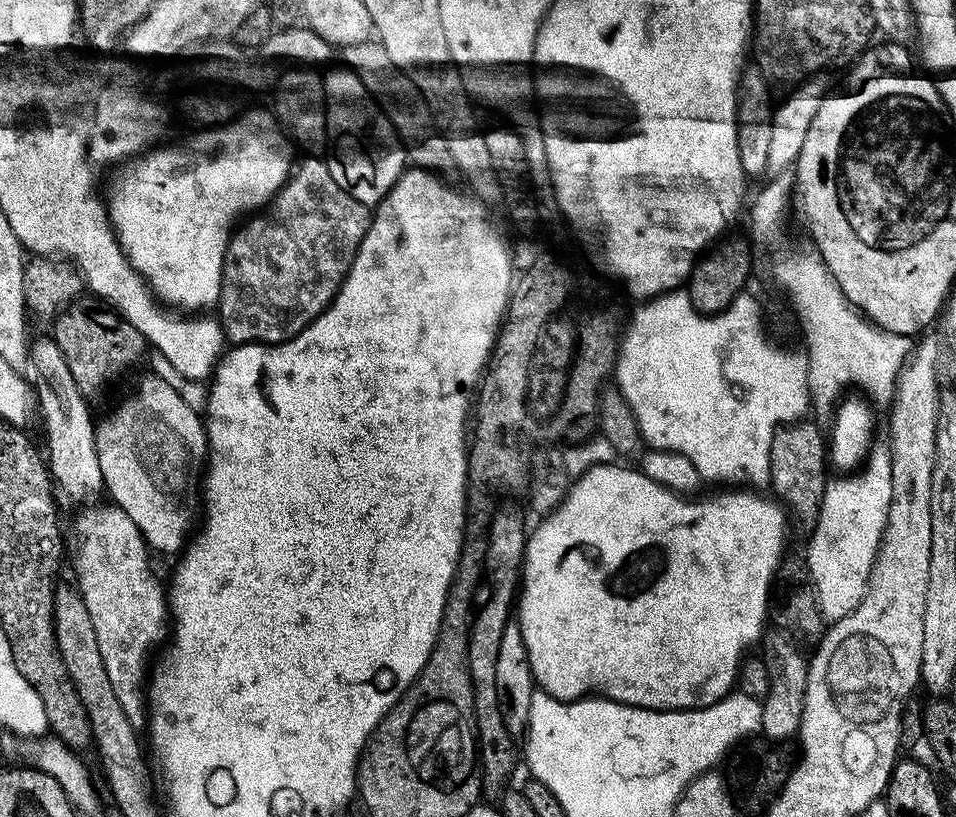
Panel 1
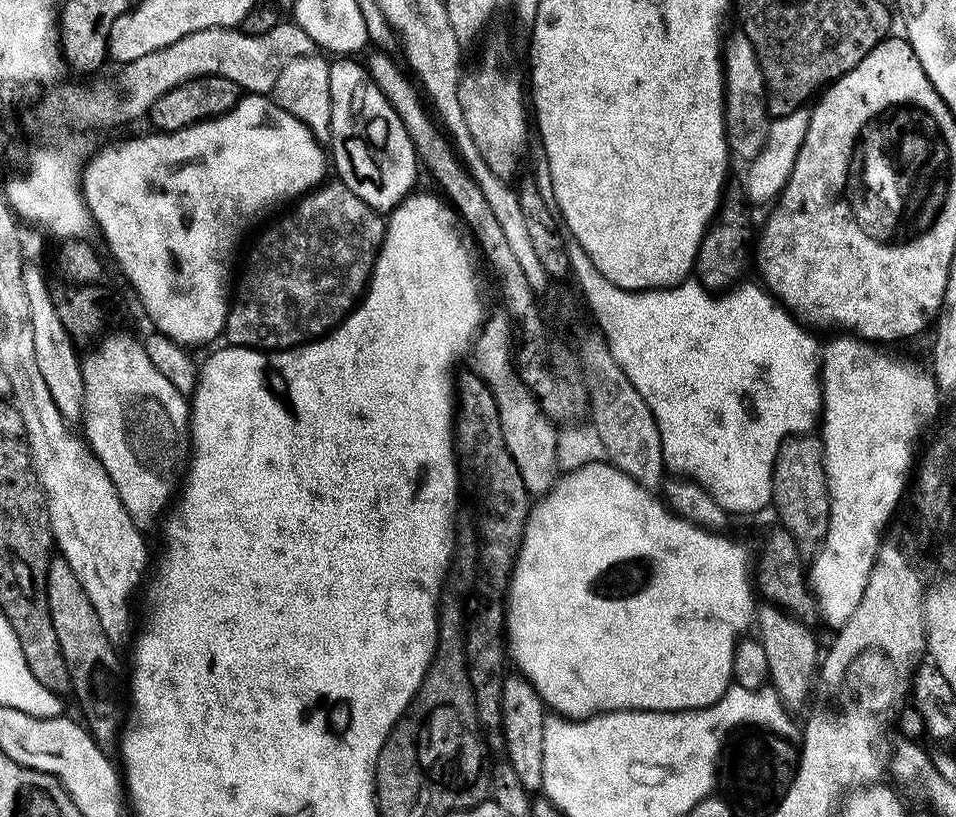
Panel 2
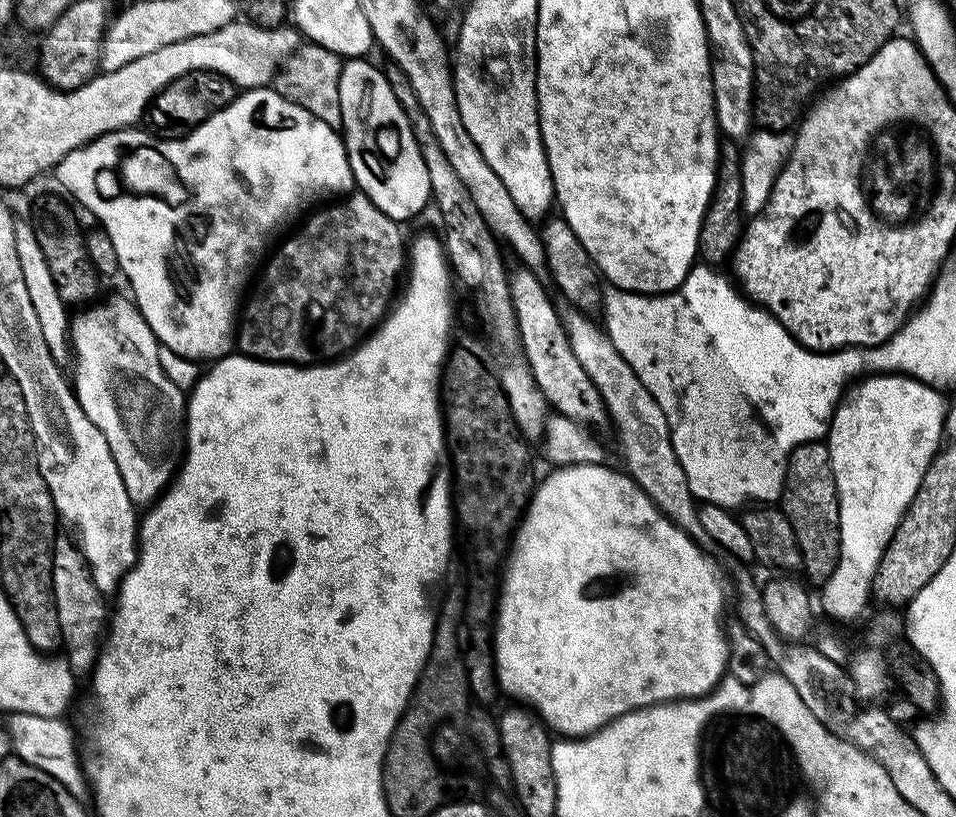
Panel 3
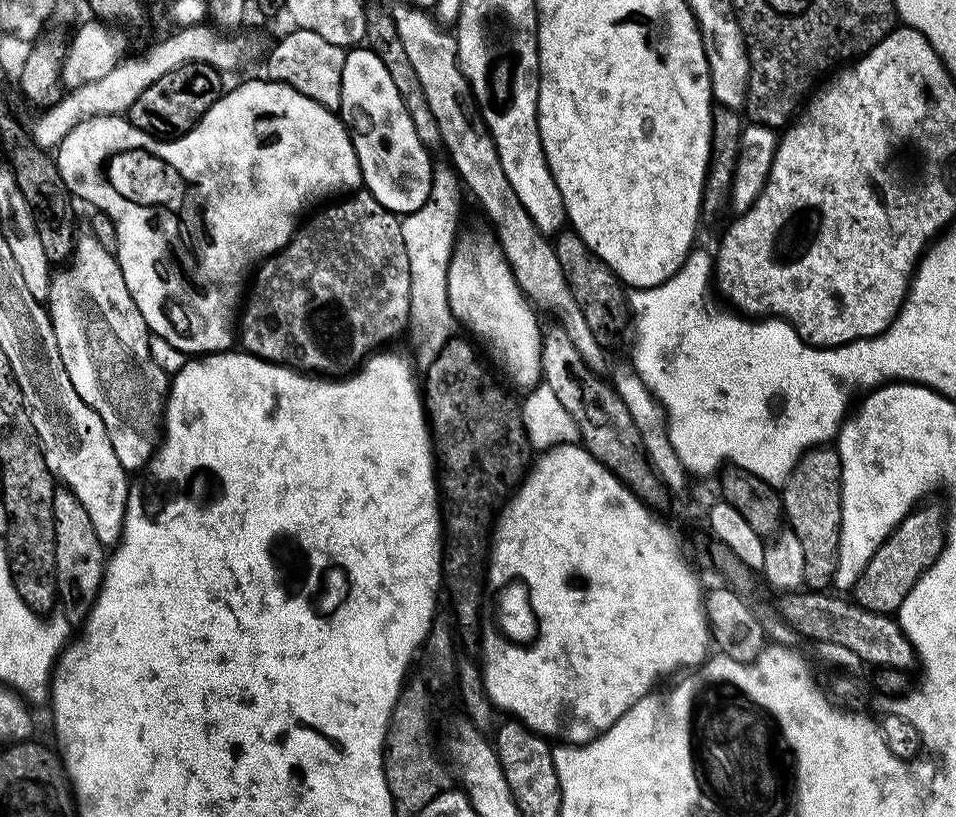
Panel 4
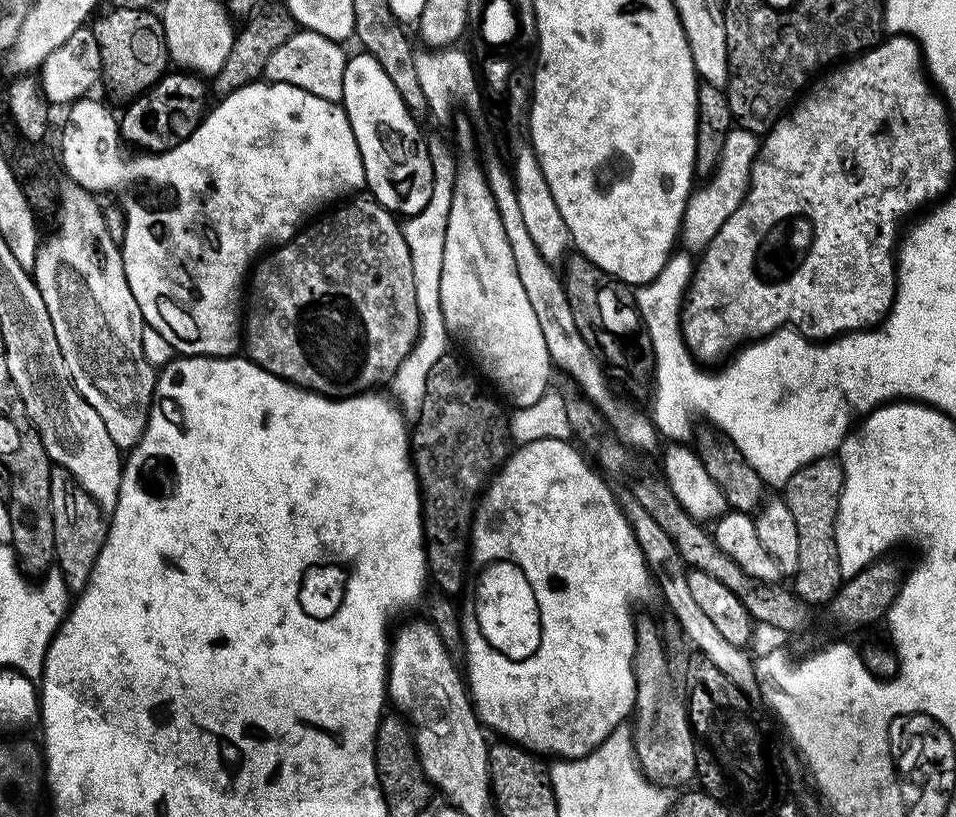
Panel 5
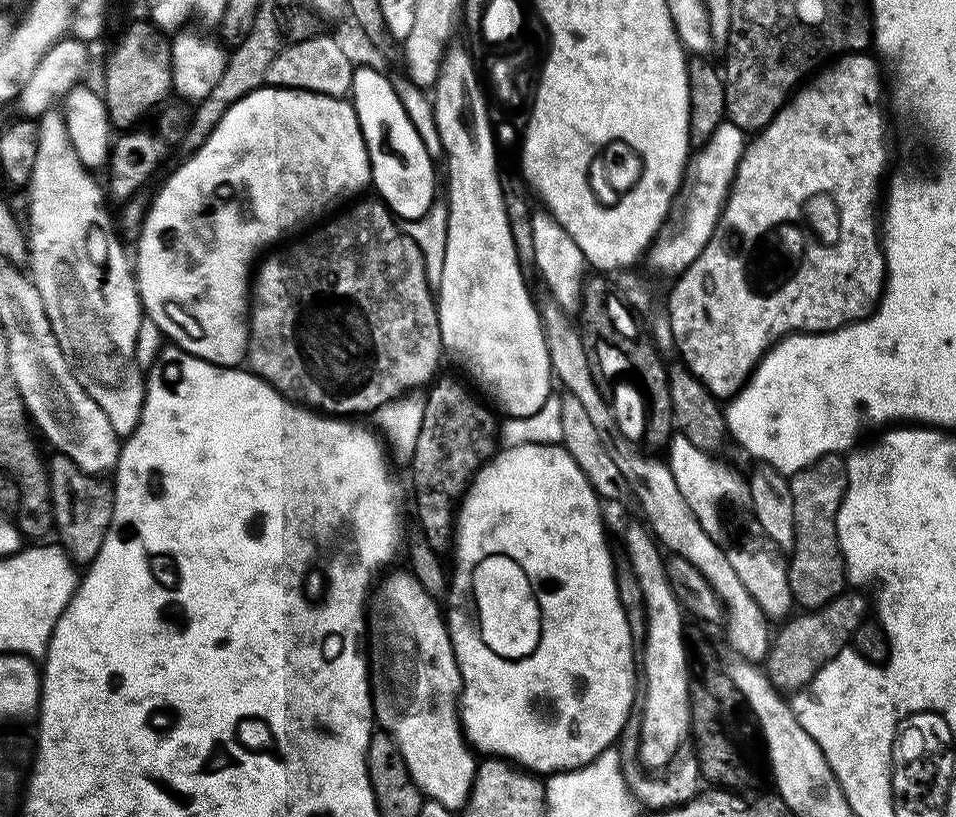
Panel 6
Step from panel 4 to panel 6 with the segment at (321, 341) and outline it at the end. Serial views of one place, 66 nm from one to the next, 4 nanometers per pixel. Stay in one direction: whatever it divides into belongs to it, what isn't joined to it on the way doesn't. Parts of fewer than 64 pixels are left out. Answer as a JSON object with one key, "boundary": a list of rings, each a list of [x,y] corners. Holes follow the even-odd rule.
{"boundary":[[[376,198],[364,199],[357,199],[353,203],[357,203],[353,208],[338,213],[333,220],[326,221],[321,228],[314,229],[309,236],[294,241],[289,248],[284,248],[281,252],[274,253],[273,256],[265,255],[255,269],[254,283],[250,288],[254,303],[250,308],[248,350],[246,353],[247,367],[256,375],[261,376],[271,388],[283,392],[289,400],[303,402],[321,413],[335,414],[340,418],[351,417],[353,415],[351,412],[375,413],[376,409],[386,402],[396,400],[400,396],[419,389],[421,387],[419,384],[426,383],[425,385],[427,385],[441,371],[439,368],[442,345],[440,342],[440,323],[436,313],[437,297],[434,295],[433,285],[428,282],[422,250],[418,250],[414,238],[410,238],[404,233],[397,217],[389,212],[387,204]]]}

